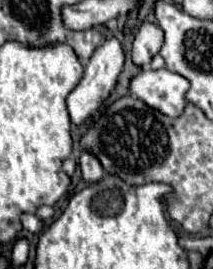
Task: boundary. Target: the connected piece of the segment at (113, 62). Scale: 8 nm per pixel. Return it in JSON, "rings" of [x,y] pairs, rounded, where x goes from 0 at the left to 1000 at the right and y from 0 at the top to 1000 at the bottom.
{"rings":[[[540,138],[493,145],[484,167],[465,167],[446,182],[446,197],[427,204],[427,219],[418,219],[418,234],[399,249],[390,294],[371,301],[371,316],[315,361],[315,405],[324,405],[333,450],[352,465],[390,465],[408,442],[427,442],[455,420],[455,405],[484,390],[484,375],[521,353],[521,338],[549,316],[549,286],[559,286],[559,271],[577,257],[577,219],[587,219],[577,167]]]}

